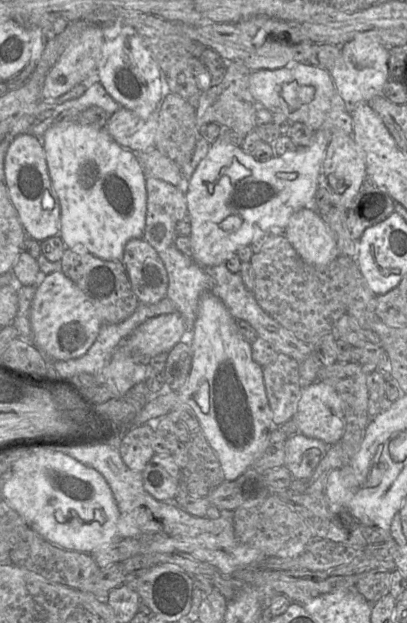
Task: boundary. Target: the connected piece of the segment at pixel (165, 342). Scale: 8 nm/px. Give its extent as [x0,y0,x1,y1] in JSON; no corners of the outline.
[121,312,185,363]

